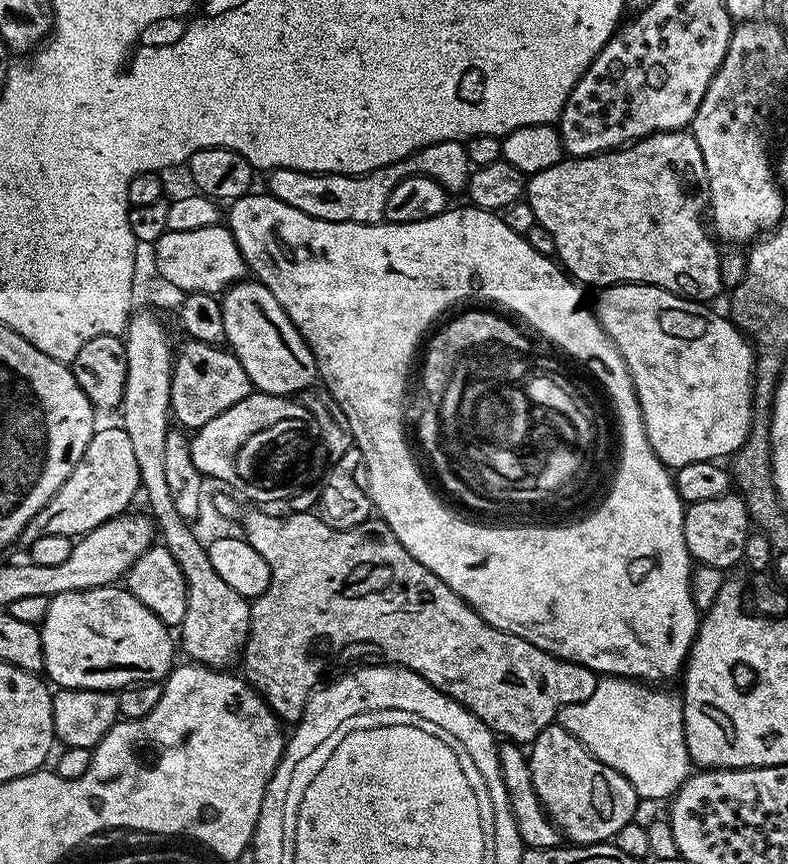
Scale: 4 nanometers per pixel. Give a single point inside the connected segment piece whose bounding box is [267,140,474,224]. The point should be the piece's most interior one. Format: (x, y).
(360, 199)

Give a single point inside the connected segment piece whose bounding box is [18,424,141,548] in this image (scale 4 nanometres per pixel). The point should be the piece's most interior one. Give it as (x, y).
(106, 480)

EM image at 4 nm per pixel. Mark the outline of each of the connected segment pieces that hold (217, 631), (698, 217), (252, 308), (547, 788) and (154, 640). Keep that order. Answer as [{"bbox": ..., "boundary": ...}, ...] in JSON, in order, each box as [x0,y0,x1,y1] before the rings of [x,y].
[{"bbox":[178,574,252,670],"boundary":[[[190,574],[190,578],[182,578],[182,586],[186,590],[188,595],[188,601],[186,602],[186,614],[182,618],[182,622],[178,626],[178,636],[184,639],[184,648],[188,651],[187,659],[197,664],[206,664],[210,668],[219,668],[221,670],[227,669],[228,664],[232,664],[241,659],[244,651],[244,644],[248,641],[248,632],[252,629],[252,606],[249,600],[246,599],[242,594],[238,594],[238,590],[233,590],[231,586],[218,574]]]},{"bbox":[526,131,722,302],"boundary":[[[691,131],[656,132],[652,136],[637,140],[627,148],[600,152],[594,156],[565,158],[559,164],[550,166],[550,170],[531,173],[526,180],[526,202],[534,210],[537,225],[550,234],[555,259],[577,284],[581,286],[589,284],[590,287],[596,288],[595,290],[610,288],[614,284],[653,284],[659,288],[665,288],[675,296],[686,296],[697,302],[712,302],[712,299],[722,292],[720,283],[721,249],[716,248],[717,241],[713,239],[706,227],[705,212],[709,207],[707,178],[706,166],[702,162],[702,150],[698,150],[698,142],[693,138]]]},{"bbox":[220,278,317,398],"boundary":[[[245,278],[223,293],[220,305],[227,347],[240,360],[255,391],[292,398],[317,383],[316,359],[310,346],[264,284]]]},{"bbox":[528,722,638,845],"boundary":[[[553,722],[530,745],[528,757],[534,790],[553,824],[573,845],[611,841],[622,826],[633,823],[638,797],[618,770],[594,758],[559,722]]]},{"bbox":[39,586,174,692],"boundary":[[[124,586],[81,588],[51,597],[46,618],[39,629],[44,651],[44,672],[47,679],[60,688],[85,688],[95,692],[123,690],[133,684],[163,681],[174,667],[169,625],[163,624]]]}]

